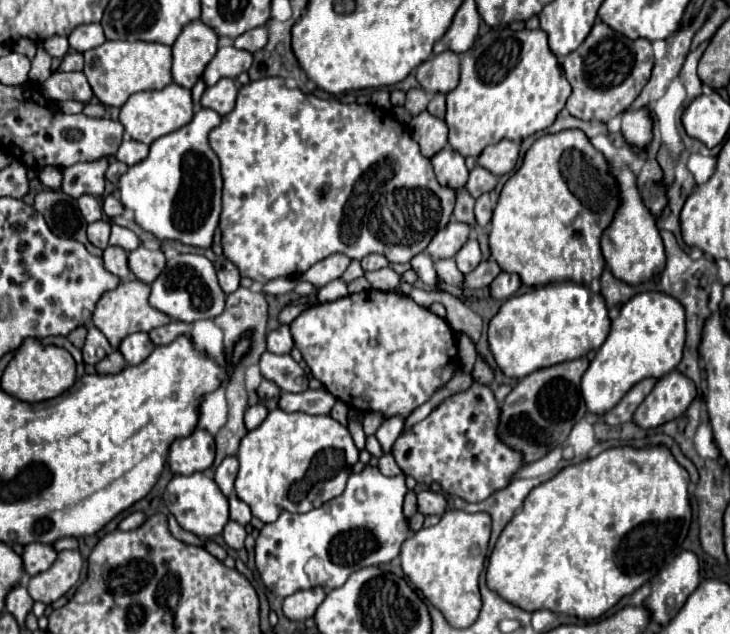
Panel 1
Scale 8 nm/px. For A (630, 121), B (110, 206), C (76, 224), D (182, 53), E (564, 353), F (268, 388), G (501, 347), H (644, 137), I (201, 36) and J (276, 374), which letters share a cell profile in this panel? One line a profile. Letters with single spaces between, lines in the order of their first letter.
A H
B
C
D I
E G
F
J

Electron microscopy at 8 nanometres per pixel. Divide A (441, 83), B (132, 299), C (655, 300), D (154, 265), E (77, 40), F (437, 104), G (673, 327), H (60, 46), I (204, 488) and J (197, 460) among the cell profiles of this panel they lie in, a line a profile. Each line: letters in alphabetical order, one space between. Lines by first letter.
A
B
C G
D
E
F
H
I
J

